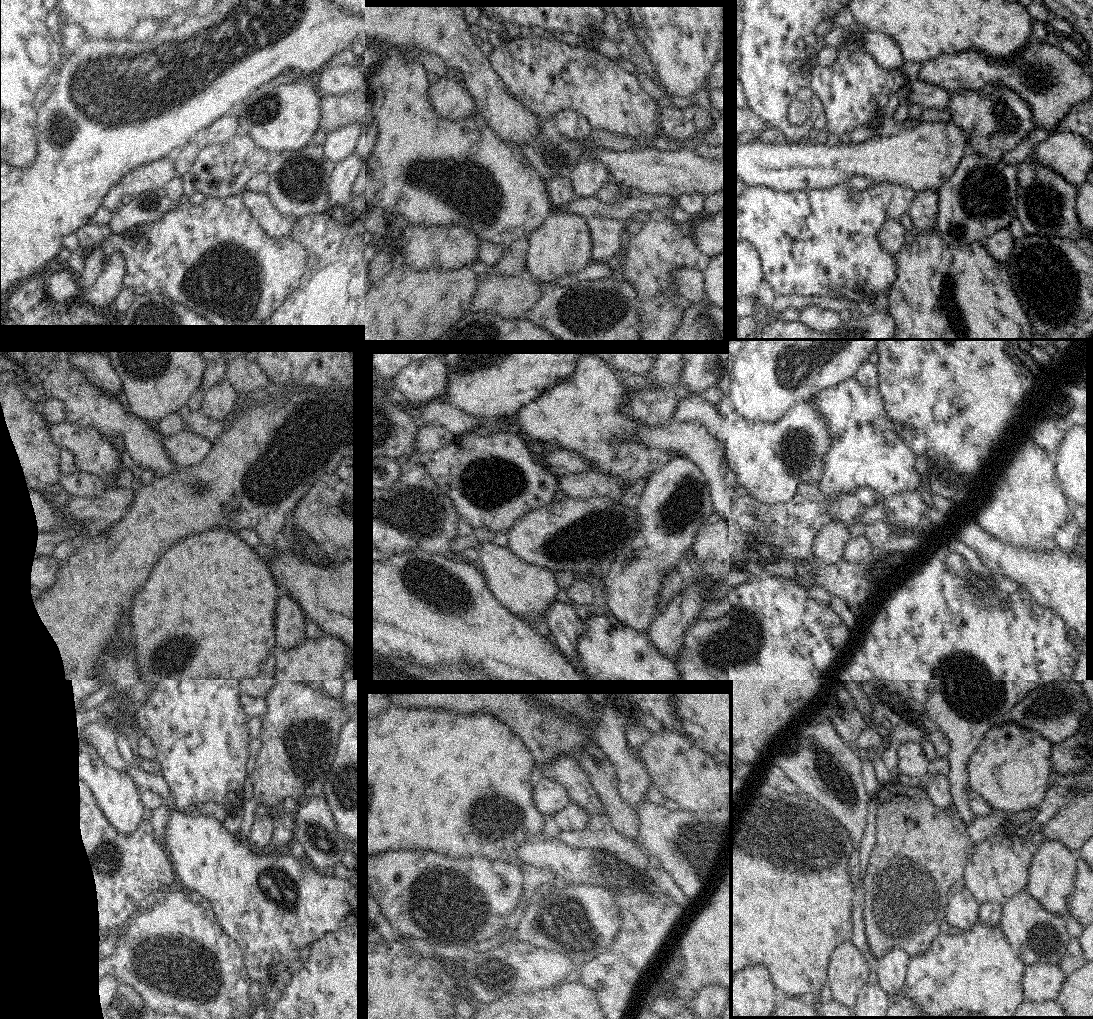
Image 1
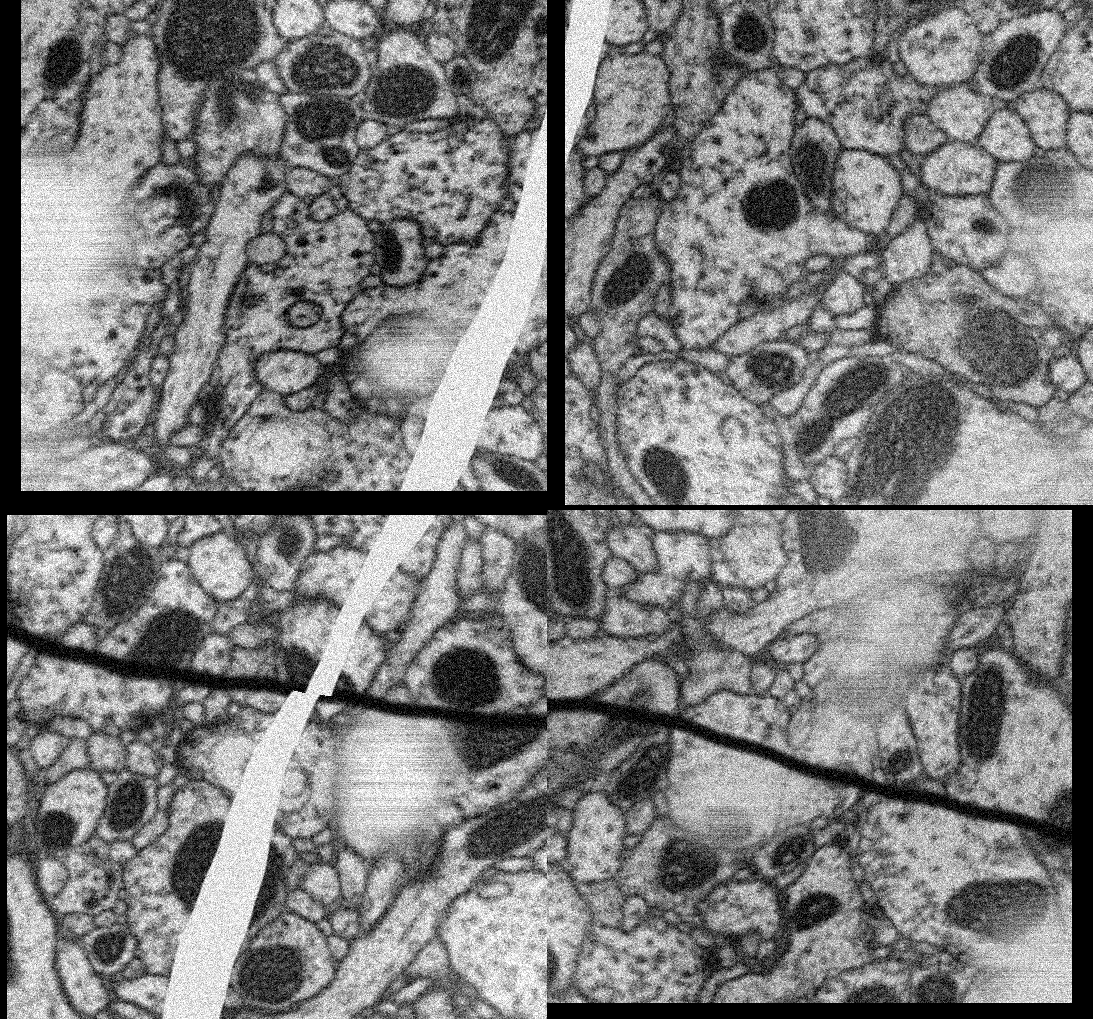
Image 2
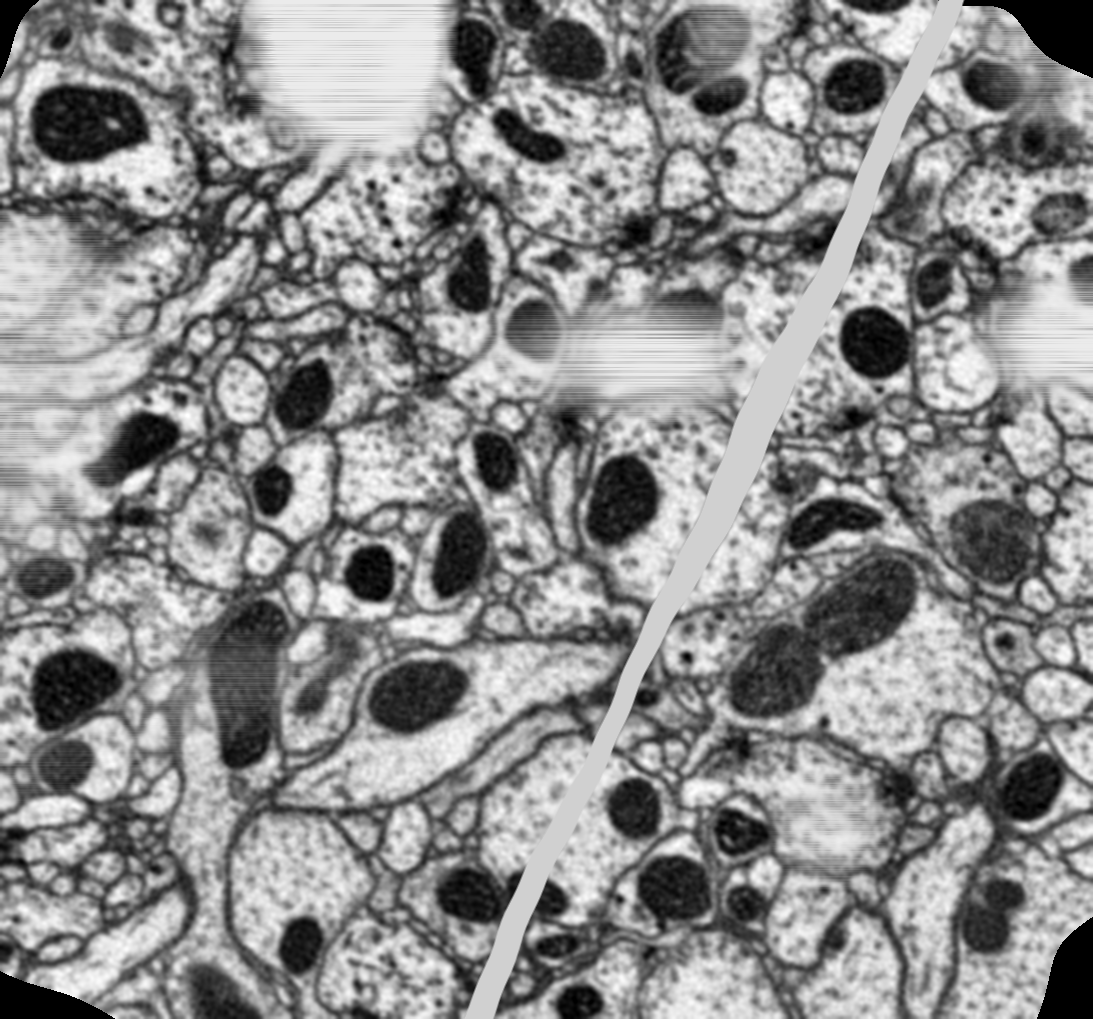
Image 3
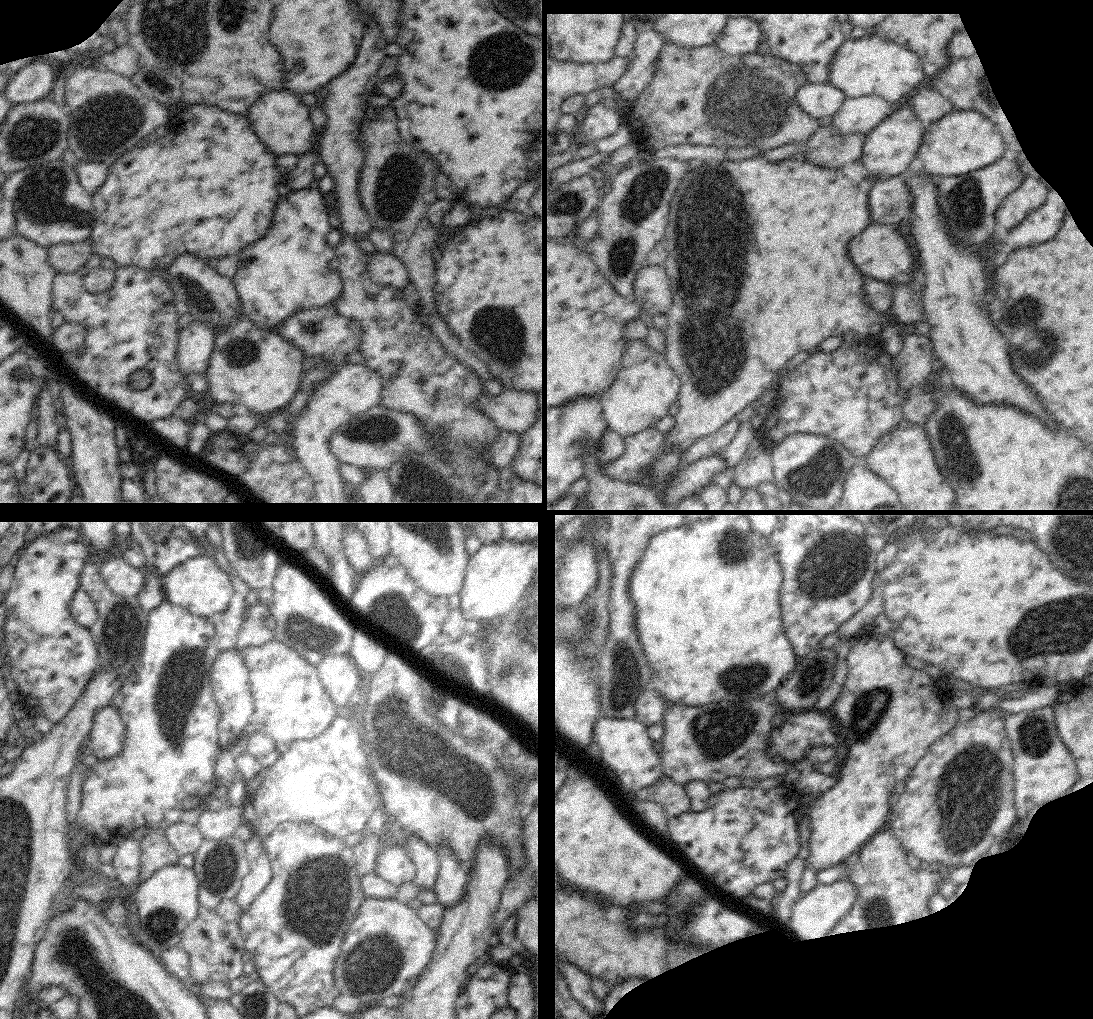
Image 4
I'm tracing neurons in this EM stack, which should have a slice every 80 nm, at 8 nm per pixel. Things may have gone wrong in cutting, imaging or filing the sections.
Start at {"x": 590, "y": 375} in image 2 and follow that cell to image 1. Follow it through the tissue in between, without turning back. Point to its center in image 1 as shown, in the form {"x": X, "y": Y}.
{"x": 828, "y": 546}

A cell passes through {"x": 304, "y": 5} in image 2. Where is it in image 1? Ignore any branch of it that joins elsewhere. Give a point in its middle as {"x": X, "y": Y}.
{"x": 1070, "y": 156}

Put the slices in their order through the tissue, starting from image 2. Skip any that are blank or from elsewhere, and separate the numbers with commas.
2, 4, 1, 3

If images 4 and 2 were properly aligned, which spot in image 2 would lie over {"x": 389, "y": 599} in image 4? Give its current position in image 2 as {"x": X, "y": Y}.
{"x": 472, "y": 655}

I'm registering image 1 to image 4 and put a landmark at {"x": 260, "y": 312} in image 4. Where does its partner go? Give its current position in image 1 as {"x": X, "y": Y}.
{"x": 819, "y": 398}

